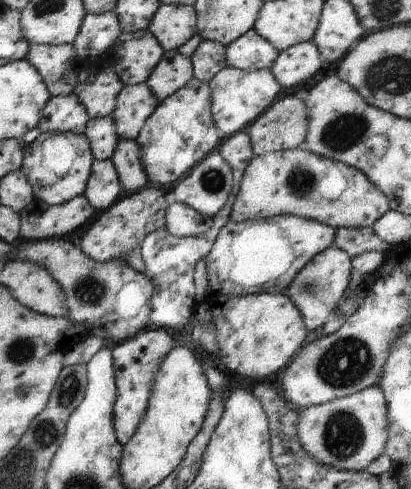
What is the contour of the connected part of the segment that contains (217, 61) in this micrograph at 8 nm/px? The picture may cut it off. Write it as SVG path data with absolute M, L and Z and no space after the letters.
M202 40L190 59L193 77L207 83L227 66L226 47L217 42Z

